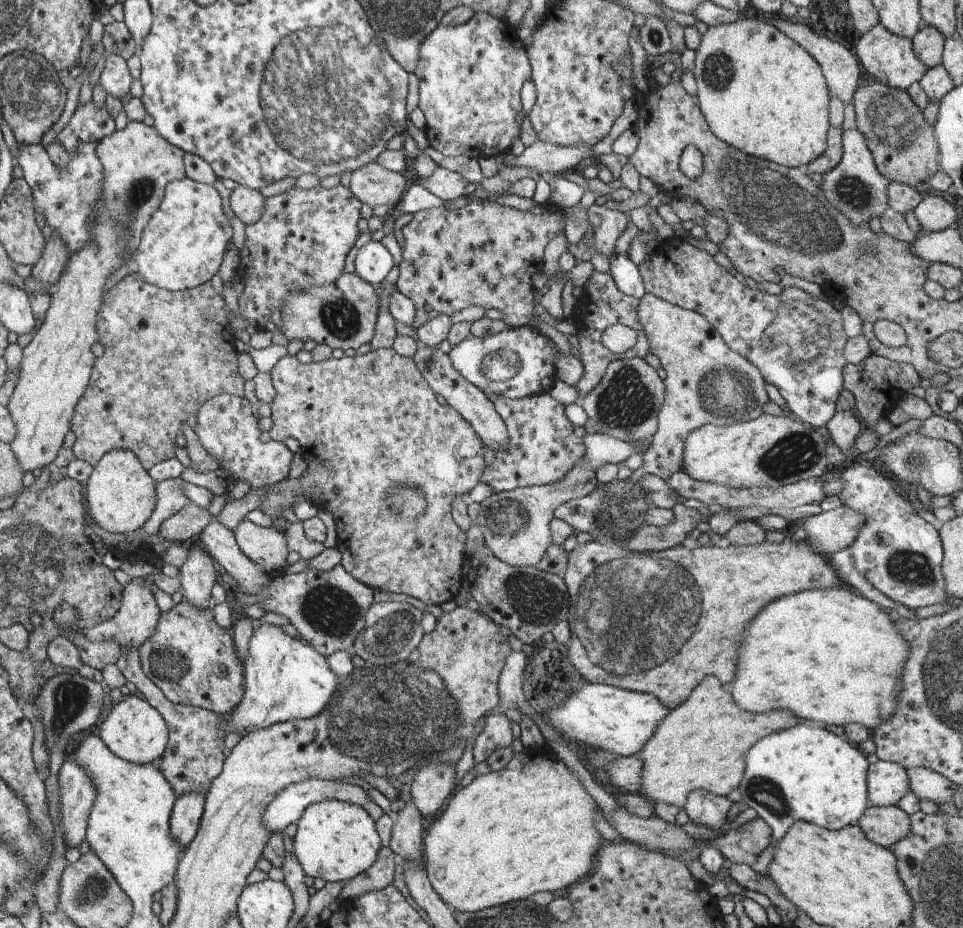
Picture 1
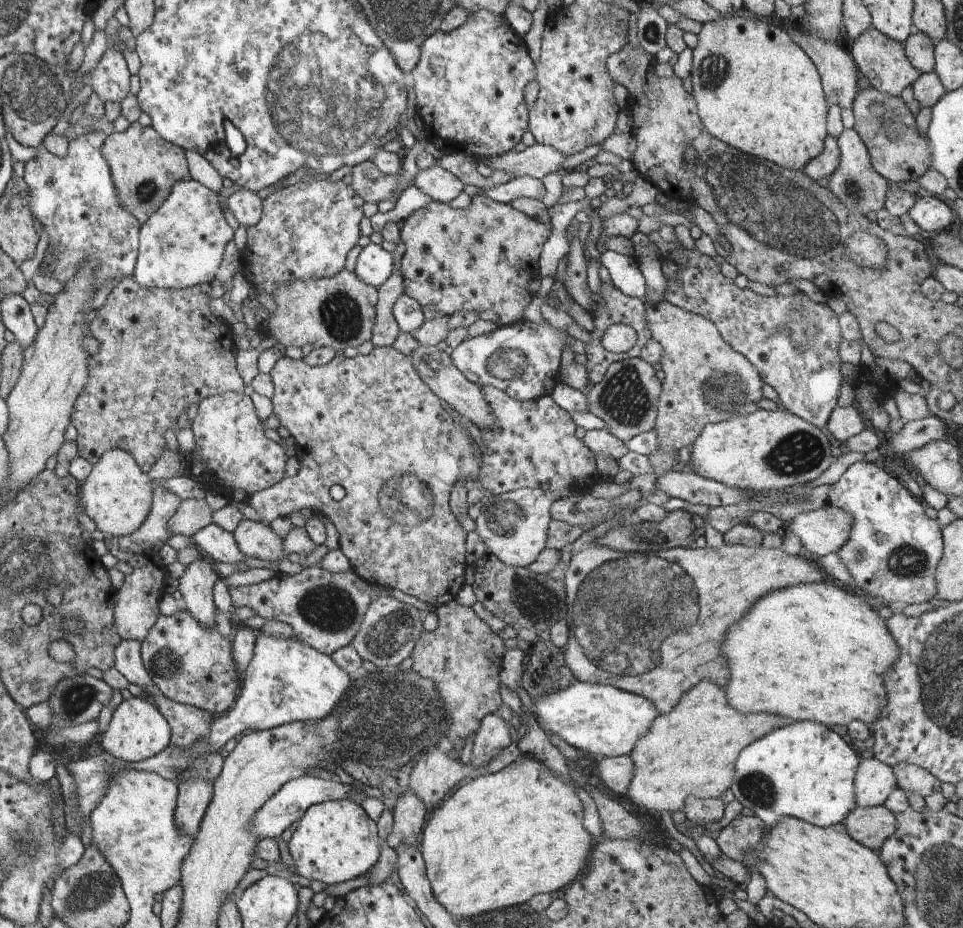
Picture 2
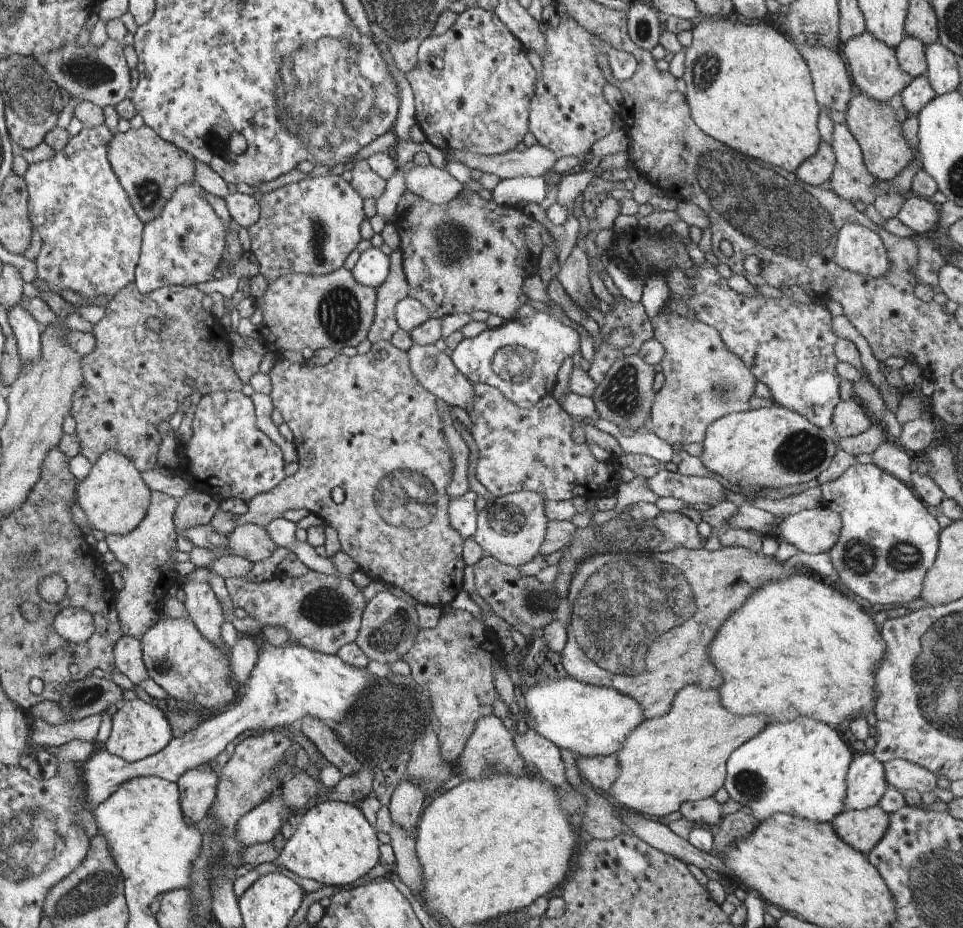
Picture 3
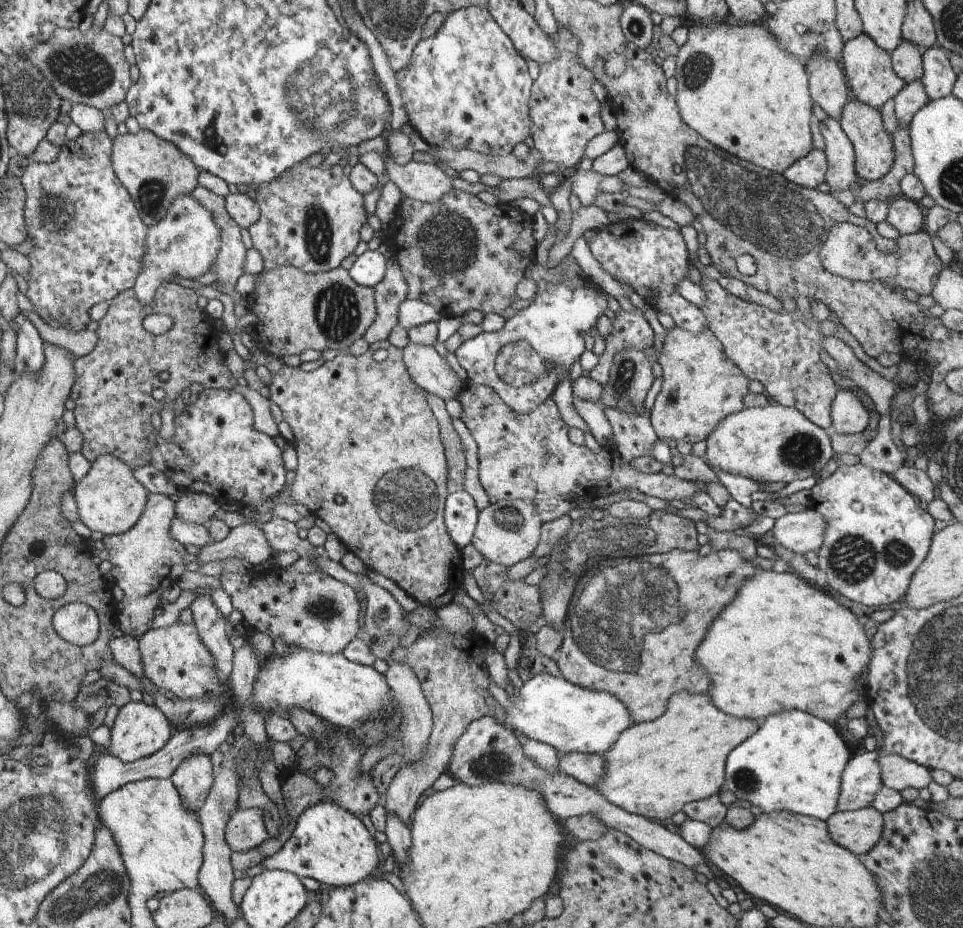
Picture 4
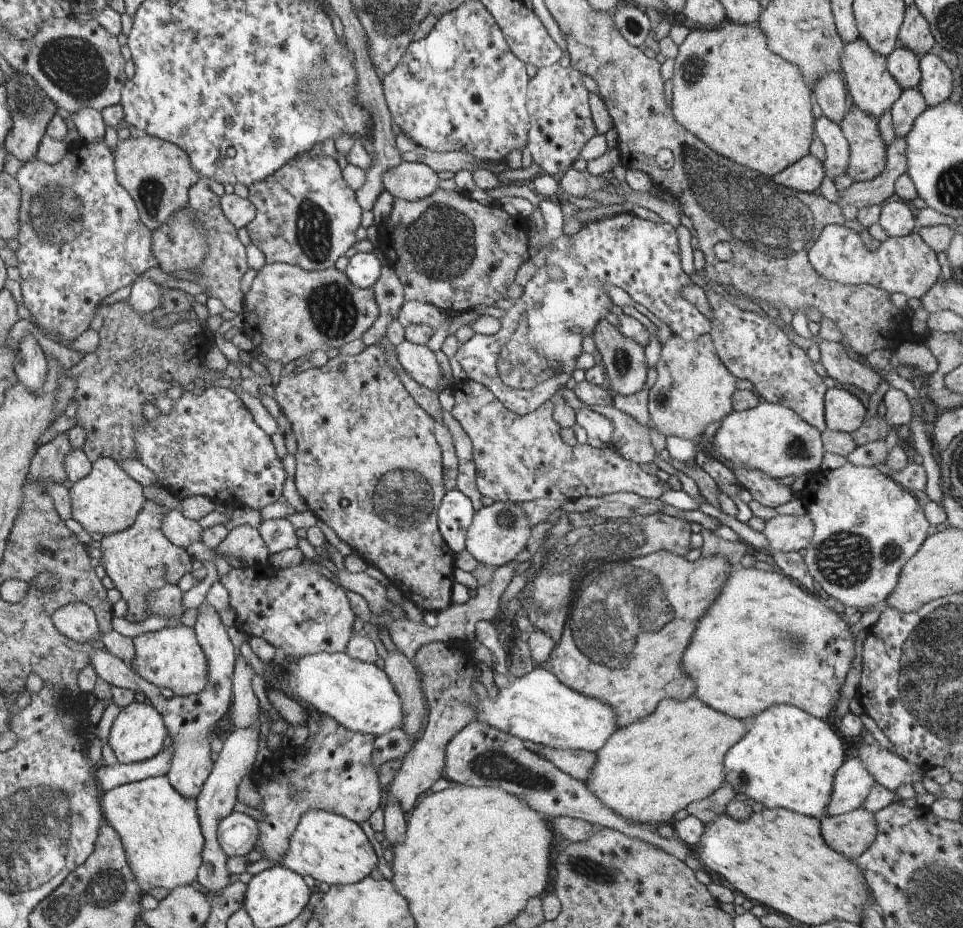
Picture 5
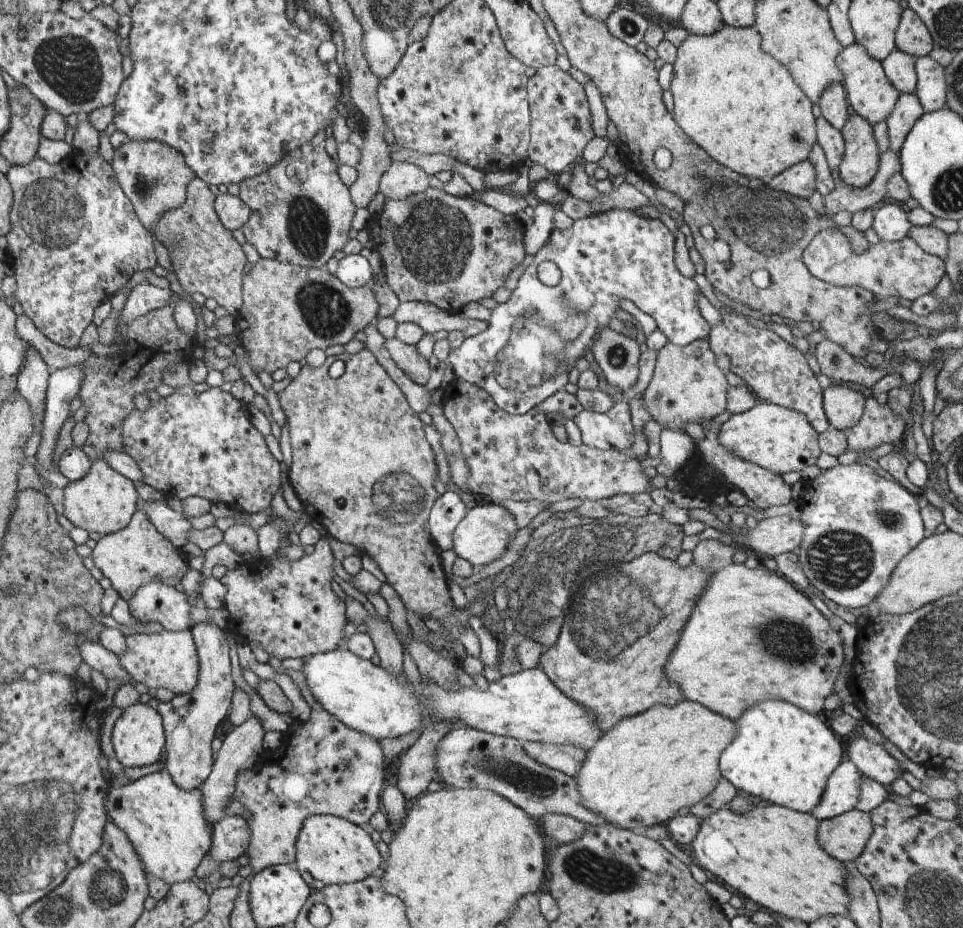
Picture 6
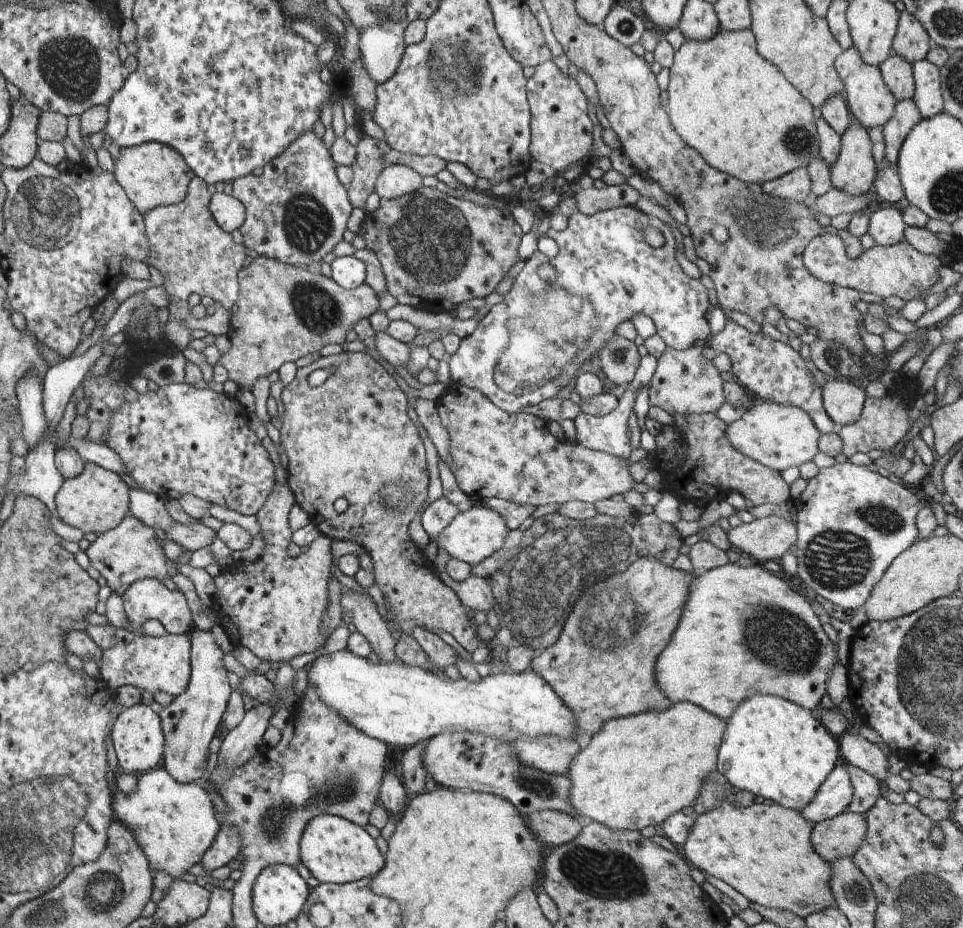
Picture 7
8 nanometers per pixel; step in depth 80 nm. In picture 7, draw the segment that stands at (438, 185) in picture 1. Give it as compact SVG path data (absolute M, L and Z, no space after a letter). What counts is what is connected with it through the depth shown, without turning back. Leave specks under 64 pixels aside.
M388 165L378 176L375 193L384 199L401 198L423 187L423 177L408 166Z

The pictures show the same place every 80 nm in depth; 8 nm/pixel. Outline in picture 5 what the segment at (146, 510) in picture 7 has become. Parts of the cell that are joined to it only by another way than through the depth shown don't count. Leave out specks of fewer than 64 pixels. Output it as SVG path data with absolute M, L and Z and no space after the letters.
M168 510L166 516L162 518L162 532L175 546L187 549L194 542L201 542L203 529L198 521L189 519L179 510Z

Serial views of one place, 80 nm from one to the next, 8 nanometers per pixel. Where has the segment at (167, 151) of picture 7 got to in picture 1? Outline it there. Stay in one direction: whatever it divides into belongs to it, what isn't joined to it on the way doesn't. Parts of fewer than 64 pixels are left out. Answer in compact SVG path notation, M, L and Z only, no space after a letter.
M128 121L125 127L117 129L110 136L105 136L104 139L97 142L96 153L104 166L104 191L101 192L101 199L97 204L97 218L93 220L93 242L86 243L80 251L74 251L69 256L69 262L66 264L65 270L62 272L59 281L56 283L56 288L58 292L51 295L51 301L49 308L46 312L46 316L42 325L38 328L36 335L33 337L32 341L23 348L23 357L21 360L21 369L18 372L17 385L15 386L14 393L12 394L11 400L7 409L11 414L12 420L17 428L16 438L11 442L13 451L17 455L17 459L20 461L21 467L25 468L28 473L32 475L32 470L44 469L46 465L50 466L50 462L56 458L56 454L60 452L62 448L62 442L64 442L64 436L68 434L70 430L70 420L73 420L74 414L76 414L77 403L80 402L81 396L85 394L85 391L89 388L89 383L92 381L93 364L96 362L97 358L94 356L92 351L92 344L100 340L100 333L97 331L97 320L100 316L100 310L104 306L105 295L104 295L104 284L106 280L116 272L122 265L123 260L126 260L127 249L134 251L134 255L137 253L139 248L141 236L144 233L146 226L148 226L152 215L158 206L160 206L161 200L163 199L166 185L171 180L181 179L187 176L184 174L184 161L185 158L184 151L165 139L157 131L155 126L146 126L142 121Z

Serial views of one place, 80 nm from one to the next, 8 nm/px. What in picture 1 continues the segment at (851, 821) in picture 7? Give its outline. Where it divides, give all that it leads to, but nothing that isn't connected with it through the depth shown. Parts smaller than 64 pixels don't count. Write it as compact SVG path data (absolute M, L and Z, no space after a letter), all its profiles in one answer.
M897 804L868 807L859 818L858 826L876 844L890 849L911 831L910 814Z

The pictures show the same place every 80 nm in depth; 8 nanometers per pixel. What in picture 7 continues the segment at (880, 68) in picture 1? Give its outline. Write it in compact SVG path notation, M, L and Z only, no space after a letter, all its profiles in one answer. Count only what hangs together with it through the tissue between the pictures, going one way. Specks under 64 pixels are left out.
M854 47L843 50L836 60L835 68L844 86L844 98L852 119L858 121L867 130L886 125L894 114L897 100L894 94L886 88L879 68L866 64Z

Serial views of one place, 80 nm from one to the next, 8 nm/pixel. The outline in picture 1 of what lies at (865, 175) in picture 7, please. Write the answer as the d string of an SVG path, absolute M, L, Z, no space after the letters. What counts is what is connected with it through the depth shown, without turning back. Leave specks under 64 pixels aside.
M880 81L859 82L852 104L857 118L857 129L865 136L878 170L889 180L915 186L926 182L939 170L939 144L933 125L928 124L923 110L912 100L907 90L889 87Z

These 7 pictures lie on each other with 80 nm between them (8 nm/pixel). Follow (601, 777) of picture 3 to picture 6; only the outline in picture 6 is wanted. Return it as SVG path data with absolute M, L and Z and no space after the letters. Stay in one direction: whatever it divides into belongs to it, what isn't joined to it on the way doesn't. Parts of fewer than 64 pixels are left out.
M523 741L522 749L532 760L542 766L564 772L567 776L576 777L578 768L586 758L586 751L572 744L551 744L539 741Z

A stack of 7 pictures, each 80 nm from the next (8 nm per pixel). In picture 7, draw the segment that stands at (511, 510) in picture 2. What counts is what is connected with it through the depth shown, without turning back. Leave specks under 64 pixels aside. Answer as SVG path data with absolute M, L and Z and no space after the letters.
M482 505L472 507L466 512L459 512L458 516L442 530L438 538L431 539L432 547L446 550L452 558L464 561L474 568L502 548L508 532L509 526L505 518L496 510Z

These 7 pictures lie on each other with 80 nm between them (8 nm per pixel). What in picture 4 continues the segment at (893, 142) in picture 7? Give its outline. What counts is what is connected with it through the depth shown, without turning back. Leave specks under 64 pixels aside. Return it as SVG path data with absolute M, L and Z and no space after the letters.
M921 80L907 84L893 101L894 114L896 114L896 120L898 120L897 128L909 126L916 112L922 110L930 102Z

